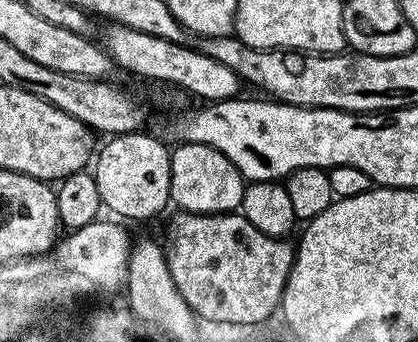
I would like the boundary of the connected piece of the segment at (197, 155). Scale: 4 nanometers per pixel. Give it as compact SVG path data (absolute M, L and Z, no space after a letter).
M180 143L171 150L170 201L185 213L231 213L243 203L244 176L214 147L202 143Z

